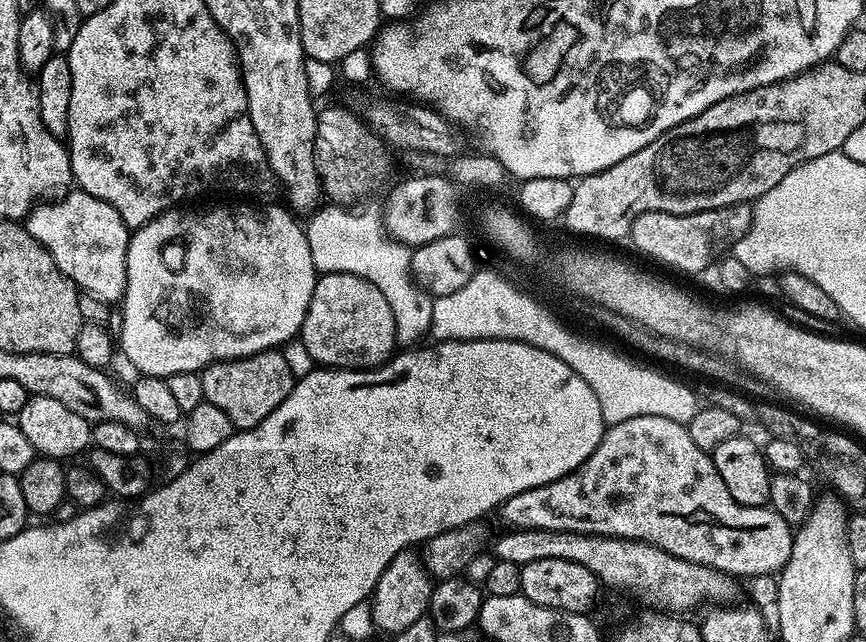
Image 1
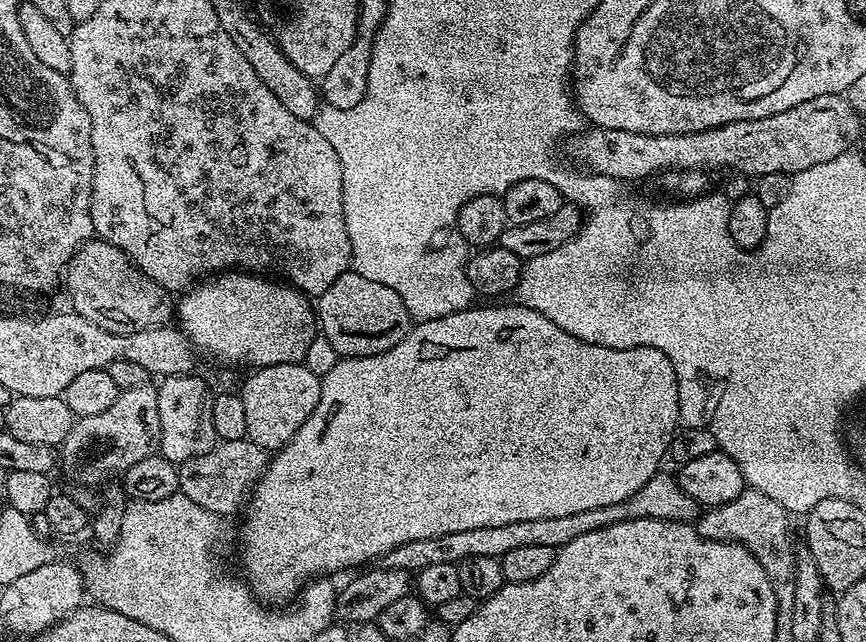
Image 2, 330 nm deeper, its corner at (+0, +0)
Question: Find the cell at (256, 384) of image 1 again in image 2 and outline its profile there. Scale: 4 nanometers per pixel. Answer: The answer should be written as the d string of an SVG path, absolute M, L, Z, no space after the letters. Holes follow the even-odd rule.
M303 362L266 365L248 373L244 385L238 388L246 413L246 437L265 450L284 448L291 444L294 434L298 434L302 422L314 414L320 397L321 377L311 373Z

